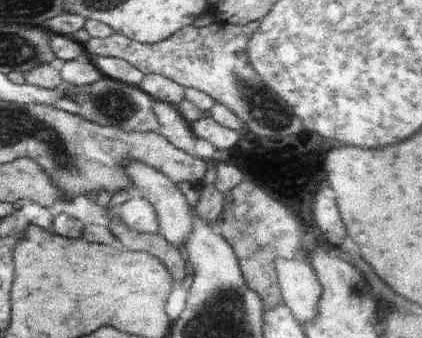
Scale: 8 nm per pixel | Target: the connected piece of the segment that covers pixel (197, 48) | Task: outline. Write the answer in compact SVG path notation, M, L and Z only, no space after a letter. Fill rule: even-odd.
M216 20L203 28L191 25L183 27L165 40L153 44L135 42L125 35L114 33L104 39L91 38L83 47L94 55L122 58L143 74L160 74L183 88L203 91L215 102L235 113L243 121L243 125L256 135L278 139L286 135L298 135L302 131L300 119L292 115L292 109L278 95L272 95L272 91L264 87L260 77L248 63L248 39L258 25L260 21L242 27Z

